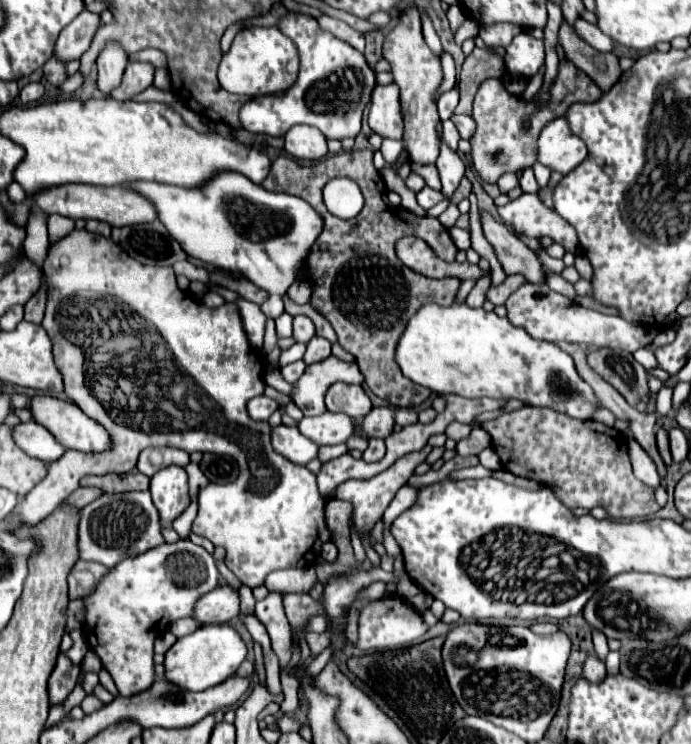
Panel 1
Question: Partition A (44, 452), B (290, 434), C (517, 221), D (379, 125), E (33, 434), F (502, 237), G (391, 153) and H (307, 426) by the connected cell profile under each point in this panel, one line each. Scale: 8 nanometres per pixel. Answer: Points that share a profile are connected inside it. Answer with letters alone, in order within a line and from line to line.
A E
B
C
D
F
G
H

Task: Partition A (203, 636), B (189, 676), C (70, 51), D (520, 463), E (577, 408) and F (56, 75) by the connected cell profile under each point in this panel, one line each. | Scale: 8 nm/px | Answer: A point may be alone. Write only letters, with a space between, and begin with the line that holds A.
A B
C
D
E
F

